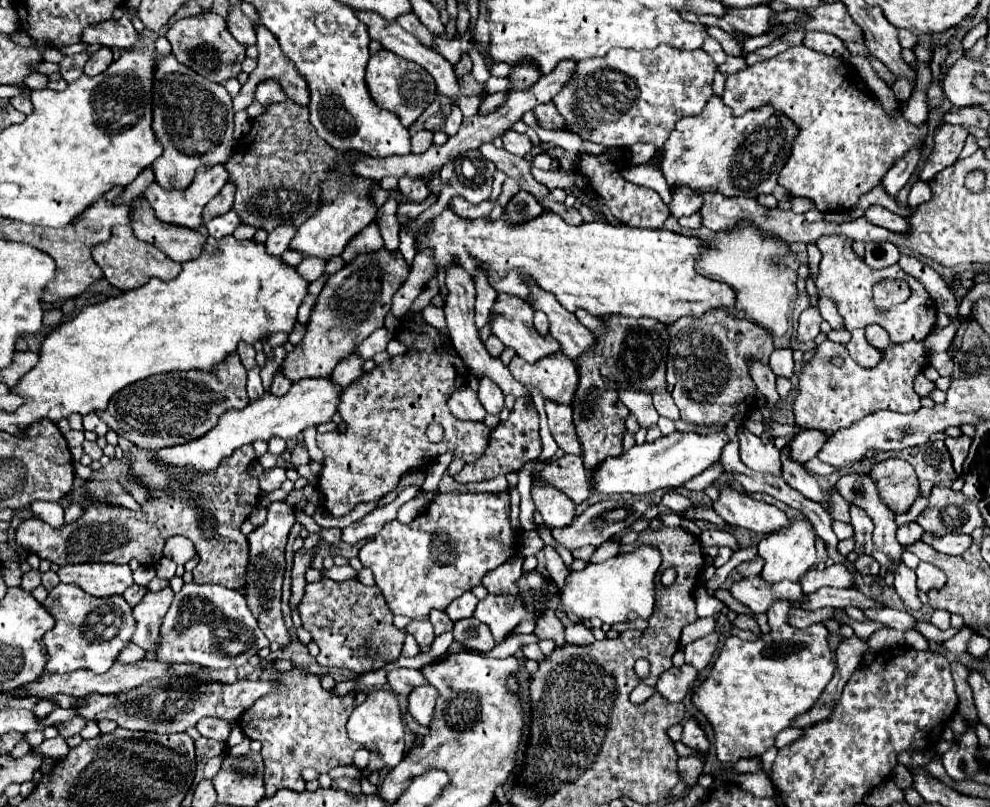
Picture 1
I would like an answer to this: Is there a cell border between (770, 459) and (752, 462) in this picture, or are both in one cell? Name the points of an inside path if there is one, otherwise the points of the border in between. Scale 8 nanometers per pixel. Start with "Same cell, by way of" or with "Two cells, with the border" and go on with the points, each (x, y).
Same cell, by way of (761, 459)

